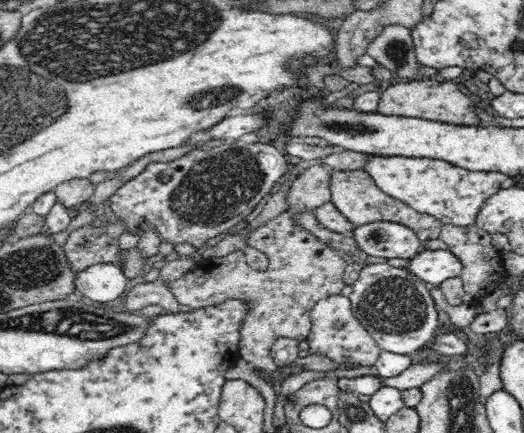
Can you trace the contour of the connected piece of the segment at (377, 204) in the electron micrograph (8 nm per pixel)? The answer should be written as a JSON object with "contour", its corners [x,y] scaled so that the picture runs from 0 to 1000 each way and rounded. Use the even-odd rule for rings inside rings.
{"contour":[[[634,393],[630,411],[632,462],[643,487],[662,503],[676,520],[687,522],[691,515],[714,510],[748,510],[767,515],[782,524],[796,540],[803,559],[838,550],[845,524],[845,513],[813,492],[802,492],[790,485],[773,467],[754,462],[729,446],[729,439],[716,427],[716,420],[702,406],[700,397],[683,393]]]}

